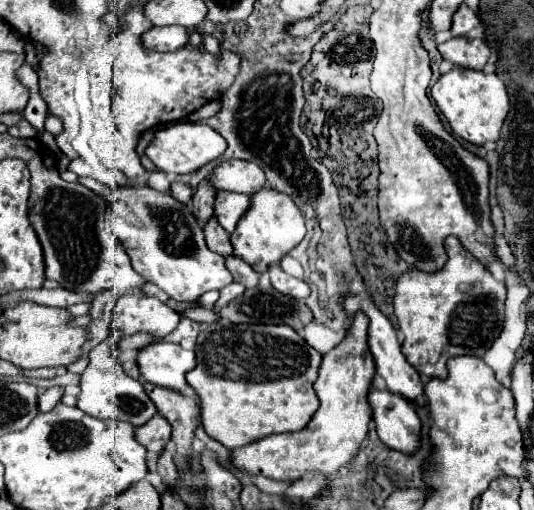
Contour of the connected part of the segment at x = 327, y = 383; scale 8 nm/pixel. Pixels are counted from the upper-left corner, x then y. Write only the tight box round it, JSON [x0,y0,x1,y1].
[231,314,375,484]

